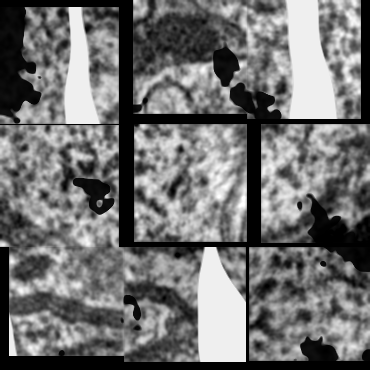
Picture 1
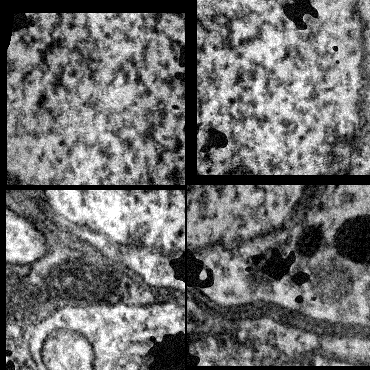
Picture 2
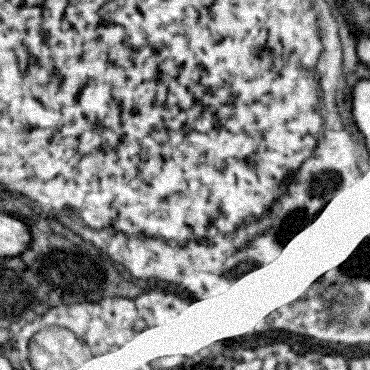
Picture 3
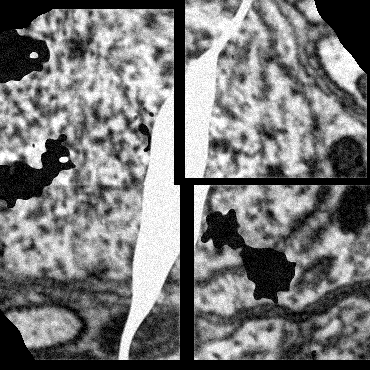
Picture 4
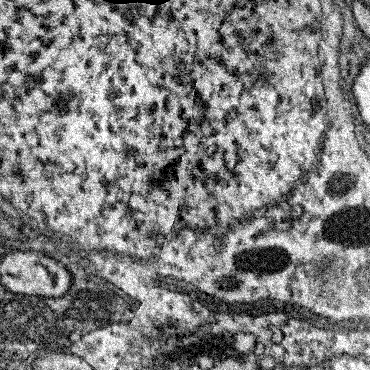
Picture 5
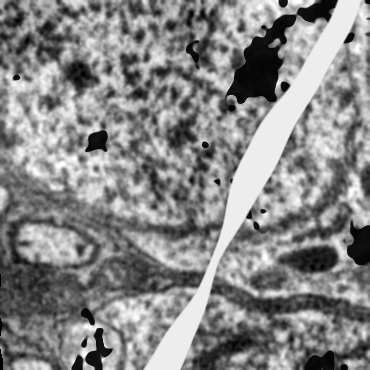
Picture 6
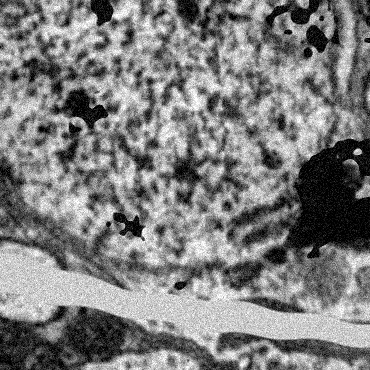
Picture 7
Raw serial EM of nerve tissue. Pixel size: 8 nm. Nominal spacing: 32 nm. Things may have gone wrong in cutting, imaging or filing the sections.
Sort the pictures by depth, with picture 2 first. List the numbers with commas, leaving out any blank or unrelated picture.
2, 1, 3, 4, 7, 6, 5

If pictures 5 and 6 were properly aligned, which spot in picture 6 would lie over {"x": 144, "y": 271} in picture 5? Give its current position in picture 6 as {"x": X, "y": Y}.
{"x": 177, "y": 240}

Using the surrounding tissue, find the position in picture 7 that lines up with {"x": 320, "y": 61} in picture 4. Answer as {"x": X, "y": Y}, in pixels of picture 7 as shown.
{"x": 369, "y": 87}

